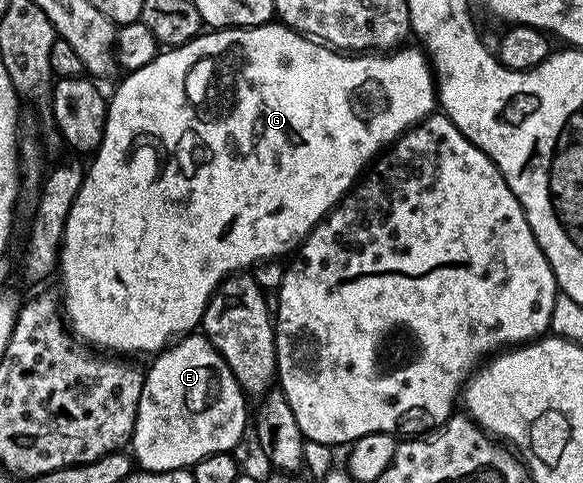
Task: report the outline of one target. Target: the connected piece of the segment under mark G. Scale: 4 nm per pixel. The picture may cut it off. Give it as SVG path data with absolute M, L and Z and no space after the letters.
M267 24L264 26L247 26L245 28L214 28L209 32L203 32L193 38L188 44L163 49L152 60L152 64L144 64L144 68L136 68L125 75L126 79L119 84L108 98L106 108L106 127L102 133L102 143L99 144L96 153L93 155L94 163L88 166L82 179L82 187L72 204L72 212L68 212L68 224L64 224L64 236L62 237L62 249L58 252L57 273L62 274L62 294L60 293L60 305L64 311L65 321L75 338L81 340L87 347L98 352L109 352L114 356L134 356L130 354L157 355L166 349L175 340L183 337L187 332L193 331L202 325L202 313L210 303L210 298L215 290L226 281L227 278L239 273L249 271L259 264L271 260L281 259L281 254L297 251L302 245L303 238L307 238L312 228L334 209L352 187L363 177L364 171L379 157L401 134L423 122L436 110L436 79L430 65L430 59L426 57L421 49L406 50L399 48L389 52L339 52L325 44L319 44L315 39L306 37L305 34L298 34L295 30L289 30L281 24Z

